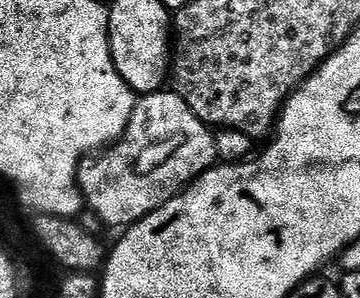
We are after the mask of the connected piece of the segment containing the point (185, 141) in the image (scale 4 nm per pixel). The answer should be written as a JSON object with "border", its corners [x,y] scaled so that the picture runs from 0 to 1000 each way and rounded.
{"border":[[[450,302],[383,332],[364,409],[325,480],[306,483],[278,517],[250,517],[228,537],[214,570],[214,624],[244,708],[275,718],[283,755],[303,762],[306,752],[314,765],[344,772],[514,641],[547,594],[603,547],[603,477],[583,419],[567,416],[489,309]]]}

